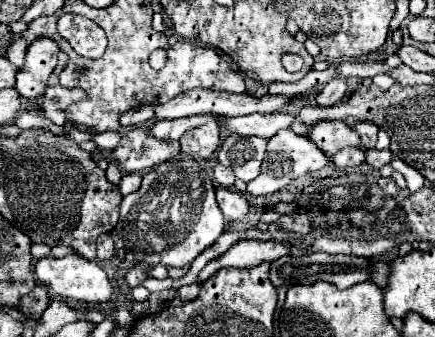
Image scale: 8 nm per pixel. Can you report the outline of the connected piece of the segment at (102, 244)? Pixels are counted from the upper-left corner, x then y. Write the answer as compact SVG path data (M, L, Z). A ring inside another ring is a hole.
M103 233L97 237L97 259L105 261L111 259L115 255L115 245L113 245L113 237Z

